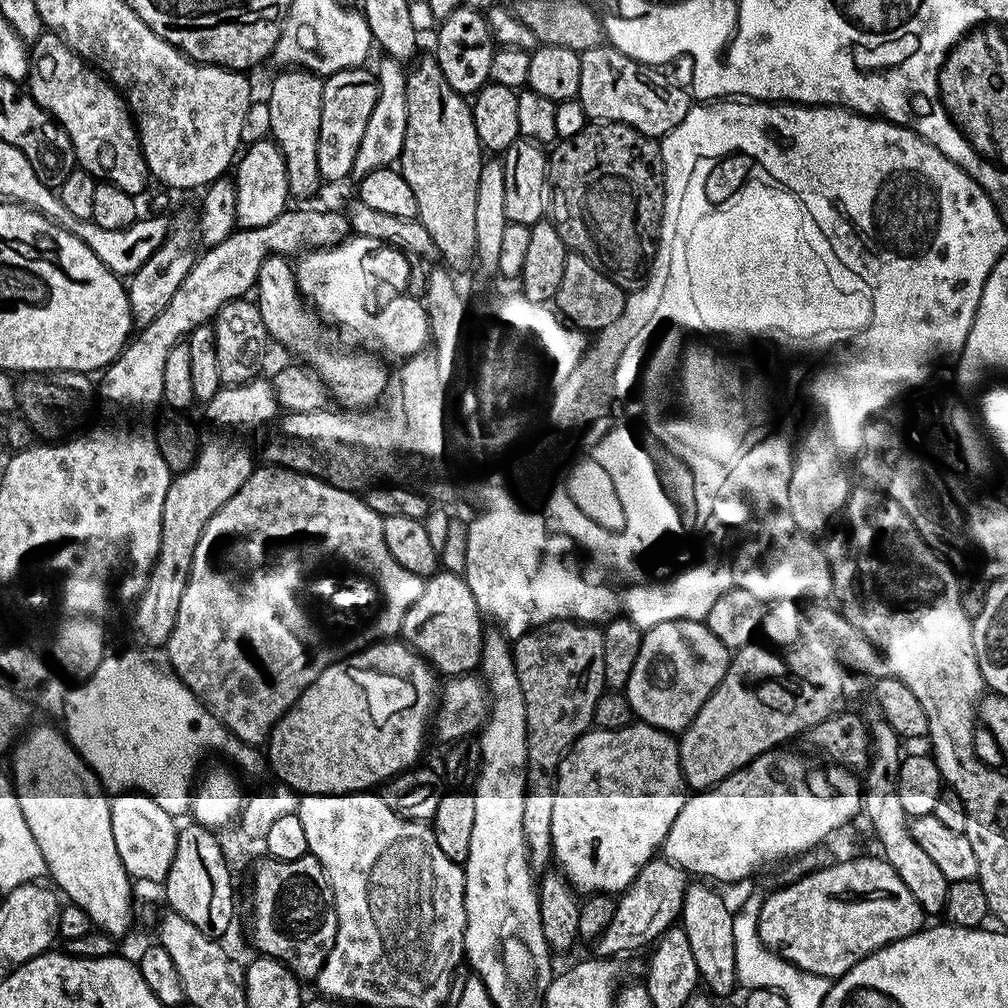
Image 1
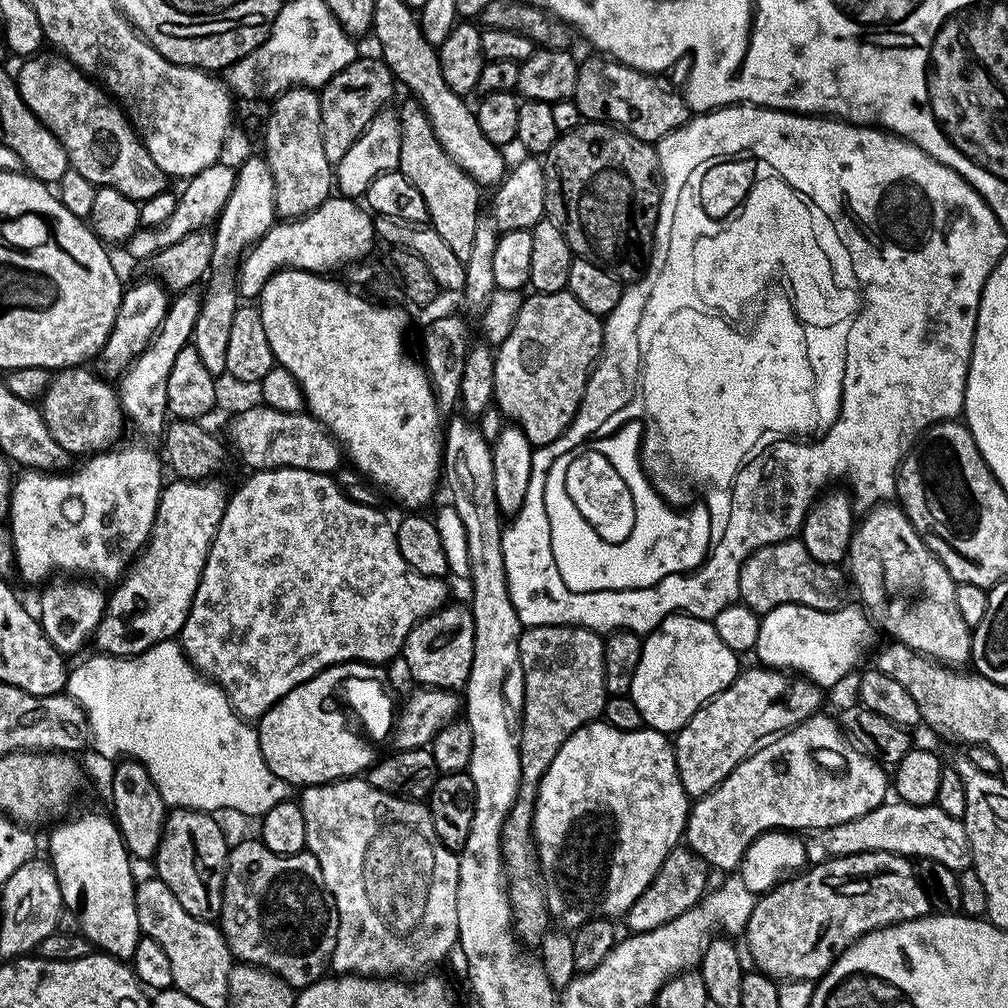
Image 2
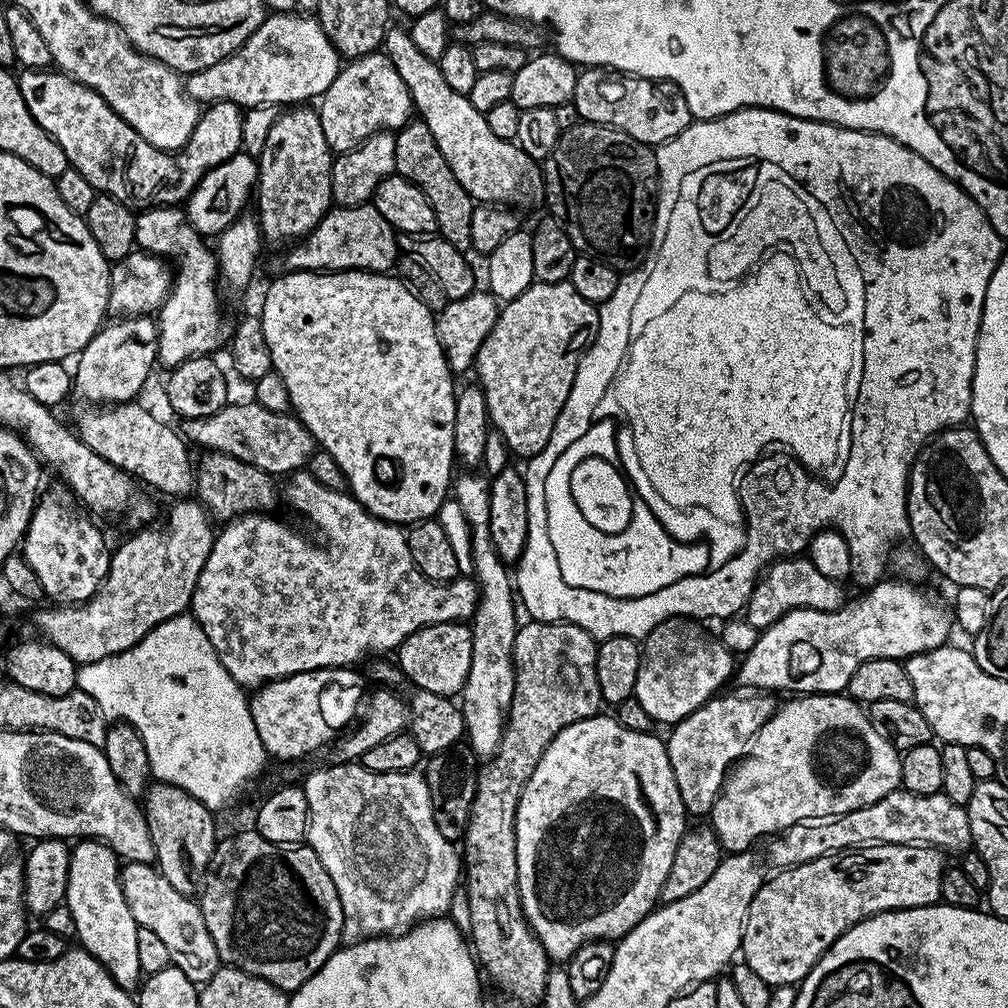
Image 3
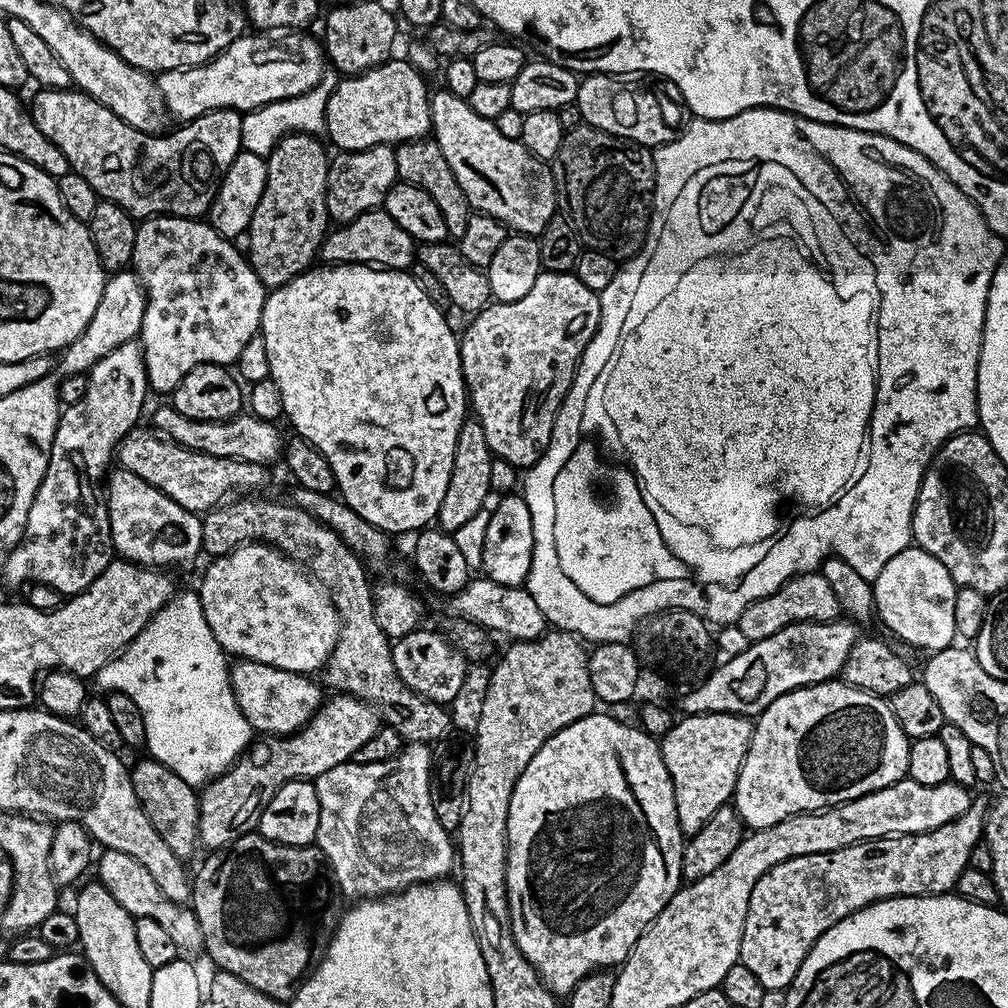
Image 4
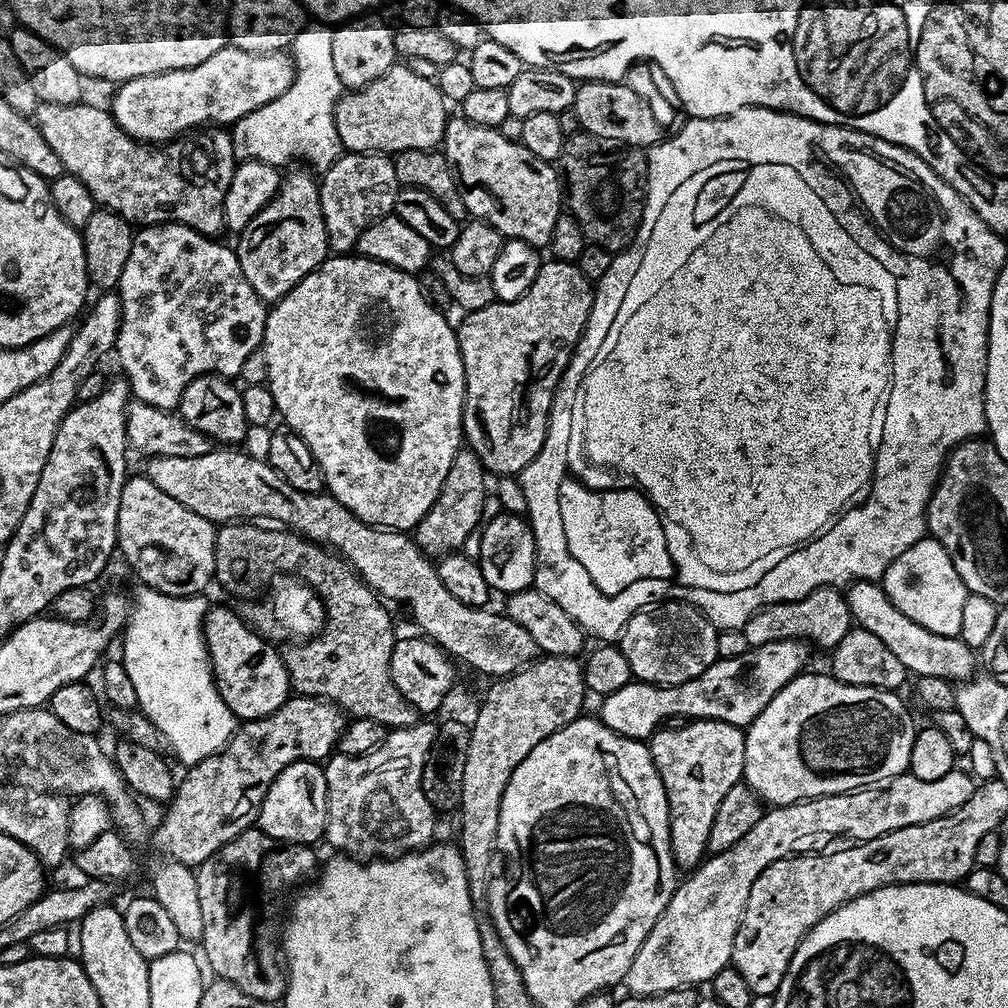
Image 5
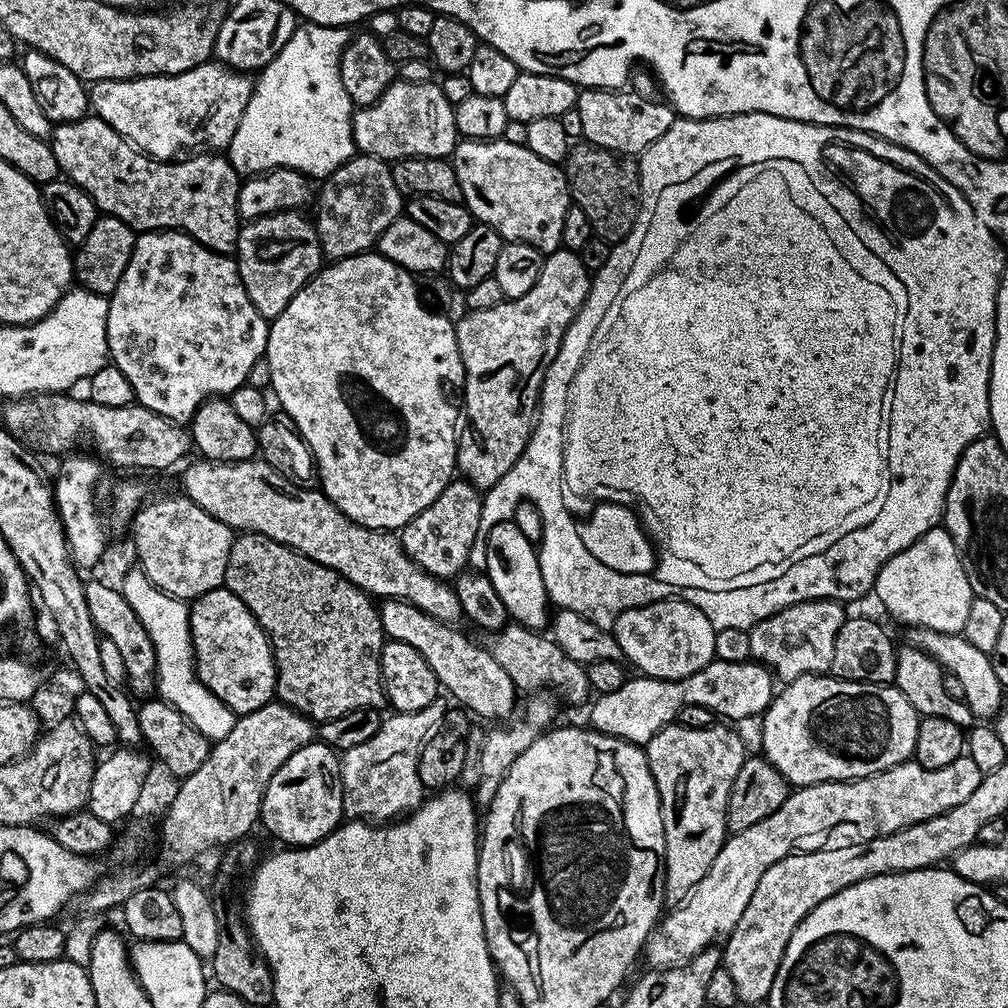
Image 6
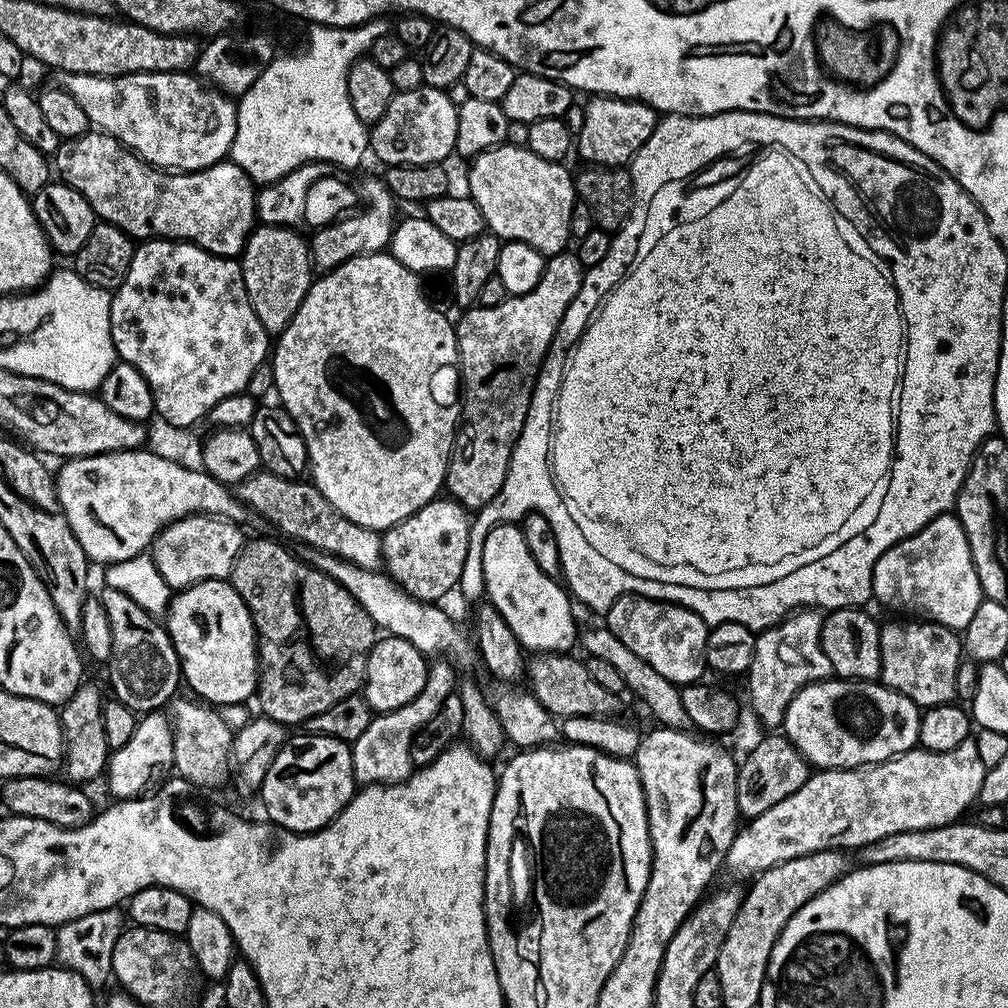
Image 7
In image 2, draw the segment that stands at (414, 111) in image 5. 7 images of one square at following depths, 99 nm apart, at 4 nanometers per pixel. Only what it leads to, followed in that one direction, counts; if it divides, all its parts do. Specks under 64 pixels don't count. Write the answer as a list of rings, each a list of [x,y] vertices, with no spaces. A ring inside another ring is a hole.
[[[357,58],[350,62],[330,82],[319,89],[320,109],[322,110],[322,146],[326,150],[326,158],[336,165],[354,146],[356,139],[366,130],[366,126],[389,103],[392,96],[394,77],[392,71],[384,65],[383,60],[363,60]]]

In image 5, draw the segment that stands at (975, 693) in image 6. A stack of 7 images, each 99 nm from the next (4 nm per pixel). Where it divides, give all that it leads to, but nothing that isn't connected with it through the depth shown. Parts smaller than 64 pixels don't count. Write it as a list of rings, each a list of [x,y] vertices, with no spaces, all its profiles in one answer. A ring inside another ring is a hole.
[[[857,580],[847,585],[846,595],[853,621],[859,627],[878,634],[880,641],[894,653],[894,658],[898,658],[898,662],[902,662],[902,666],[907,668],[913,677],[933,676],[964,682],[977,671],[978,660],[977,657],[976,660],[972,657],[975,656],[973,649],[964,645],[959,636],[934,634],[934,630],[926,630],[926,626],[906,618],[906,614],[902,614],[902,610],[894,606],[894,602],[879,583]]]

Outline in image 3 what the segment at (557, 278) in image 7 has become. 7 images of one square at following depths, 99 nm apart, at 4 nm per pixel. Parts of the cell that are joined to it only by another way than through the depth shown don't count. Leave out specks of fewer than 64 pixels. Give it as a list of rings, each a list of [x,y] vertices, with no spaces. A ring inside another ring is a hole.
[[[568,280],[550,282],[549,284],[534,282],[522,294],[518,294],[518,298],[507,301],[507,303],[497,311],[494,326],[490,330],[490,334],[486,334],[486,338],[482,342],[482,346],[476,355],[474,373],[476,372],[477,378],[480,379],[477,380],[478,386],[486,394],[486,406],[488,407],[488,418],[491,427],[502,434],[508,451],[513,457],[524,456],[523,458],[531,458],[537,456],[546,446],[546,442],[550,442],[550,434],[554,430],[558,414],[570,394],[570,386],[574,386],[574,378],[580,365],[580,357],[584,355],[584,349],[592,343],[592,339],[596,336],[599,317],[600,314],[597,305],[586,302],[586,298],[582,298],[582,294],[578,294],[578,290],[574,290],[574,286]]]

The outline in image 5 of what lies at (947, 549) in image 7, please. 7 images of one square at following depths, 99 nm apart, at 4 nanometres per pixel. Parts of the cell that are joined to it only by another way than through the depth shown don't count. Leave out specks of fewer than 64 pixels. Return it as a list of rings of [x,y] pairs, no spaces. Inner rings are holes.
[[[922,538],[914,542],[910,550],[894,558],[892,565],[884,571],[882,587],[906,618],[926,626],[926,630],[934,630],[934,634],[960,635],[962,602],[966,602],[970,593],[962,578],[958,578],[950,554],[946,554],[937,540]]]

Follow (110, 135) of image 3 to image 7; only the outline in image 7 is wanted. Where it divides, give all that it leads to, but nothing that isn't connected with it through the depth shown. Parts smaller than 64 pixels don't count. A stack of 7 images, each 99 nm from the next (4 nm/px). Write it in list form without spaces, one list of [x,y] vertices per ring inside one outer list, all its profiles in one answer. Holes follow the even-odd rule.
[[[89,130],[73,140],[61,143],[54,157],[54,172],[63,183],[78,190],[90,202],[92,211],[103,223],[118,226],[133,241],[143,242],[153,238],[162,240],[187,240],[215,256],[236,258],[244,251],[244,243],[257,223],[257,185],[231,162],[221,162],[197,172],[161,170],[140,159],[131,148],[109,136],[107,132]]]

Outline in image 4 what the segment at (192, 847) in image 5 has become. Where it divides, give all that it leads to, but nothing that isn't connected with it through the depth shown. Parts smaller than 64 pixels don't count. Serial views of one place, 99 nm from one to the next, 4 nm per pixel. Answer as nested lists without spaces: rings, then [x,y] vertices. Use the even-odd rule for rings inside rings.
[[[335,693],[332,696],[329,701],[327,699],[321,703],[319,711],[299,731],[289,736],[268,734],[260,738],[260,741],[257,739],[243,756],[236,759],[236,763],[228,767],[227,772],[223,772],[221,776],[203,785],[202,791],[199,793],[200,817],[198,818],[198,830],[200,831],[199,843],[203,847],[205,844],[205,849],[221,848],[230,842],[234,842],[234,838],[253,831],[260,823],[260,815],[264,812],[265,804],[270,802],[270,798],[274,798],[274,794],[286,781],[296,779],[315,780],[326,770],[349,763],[355,757],[359,747],[368,742],[382,726],[379,713],[372,705],[354,696],[349,696],[347,693]]]

